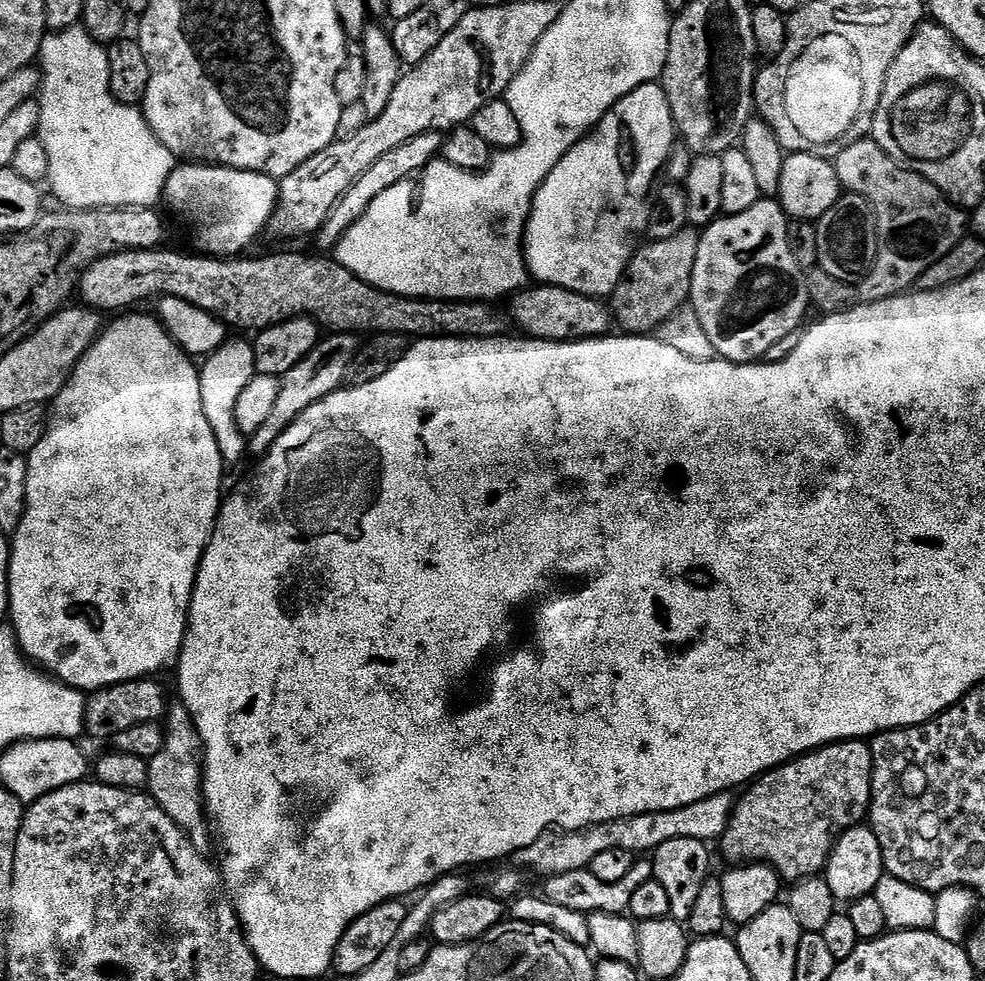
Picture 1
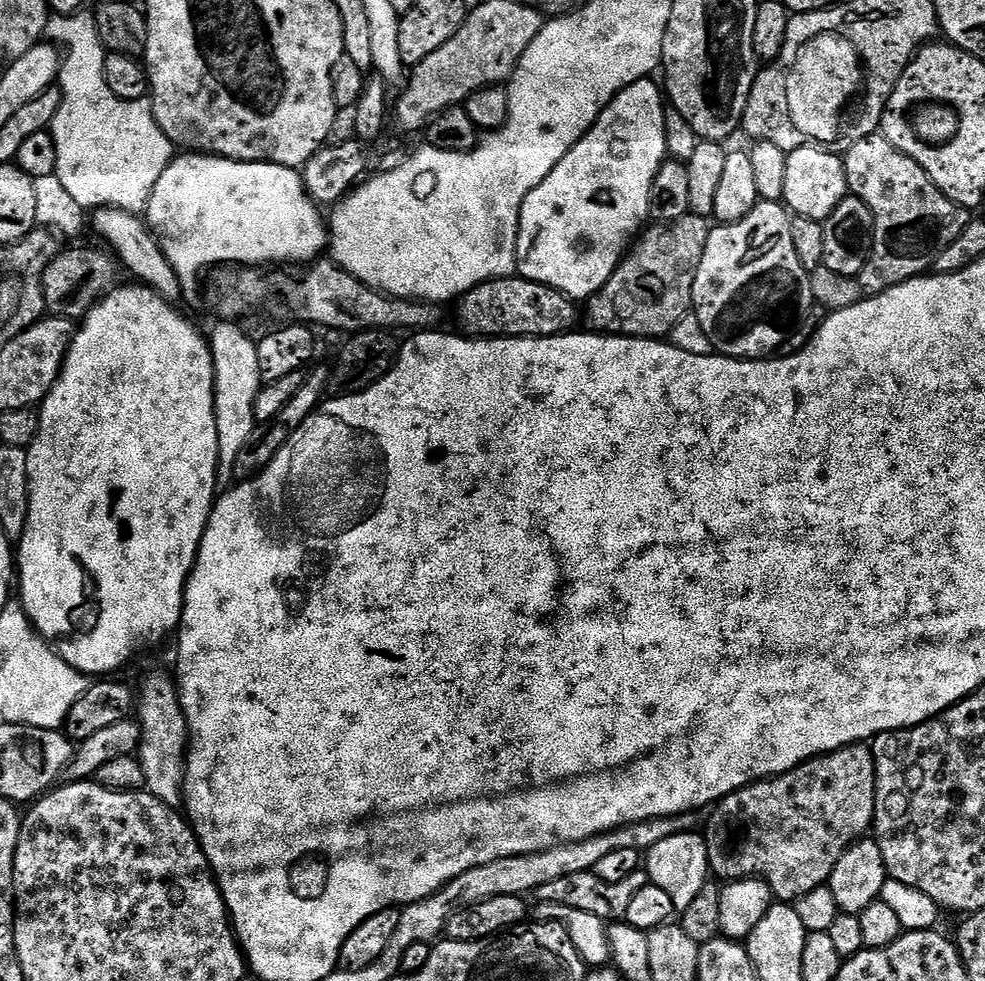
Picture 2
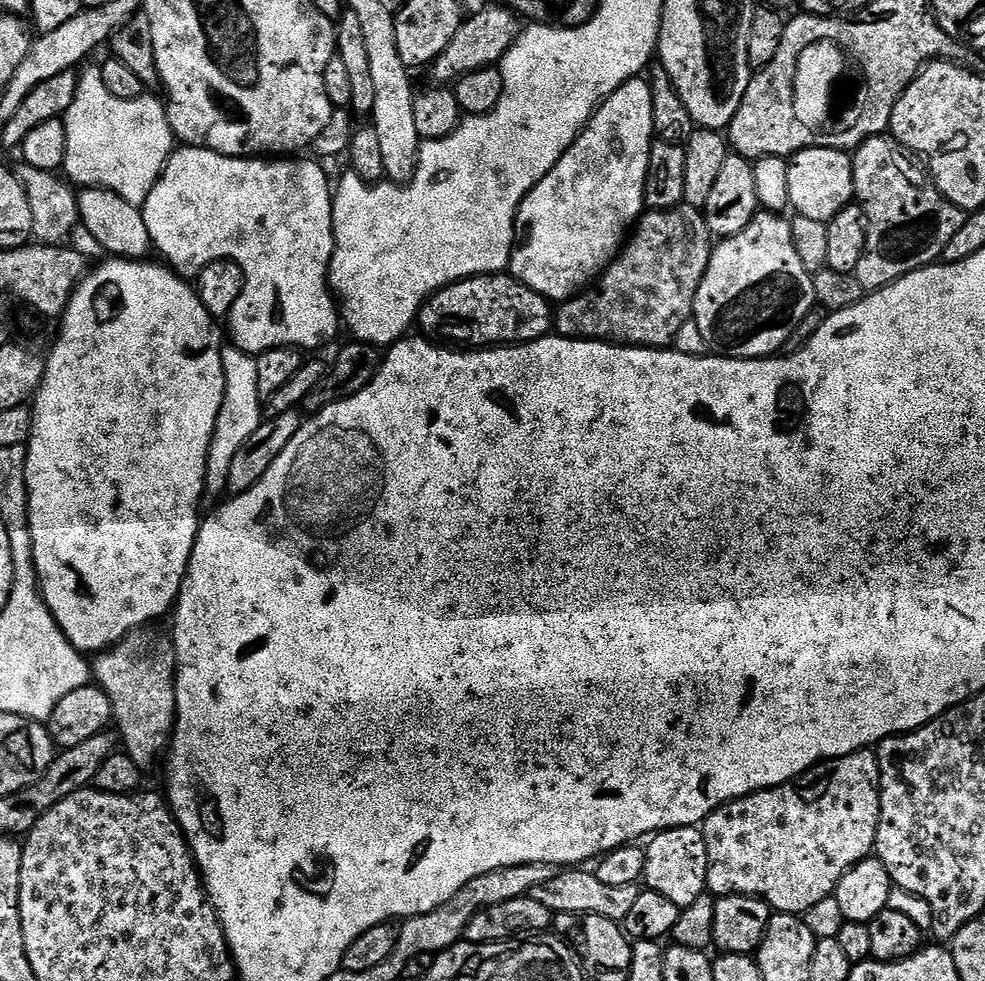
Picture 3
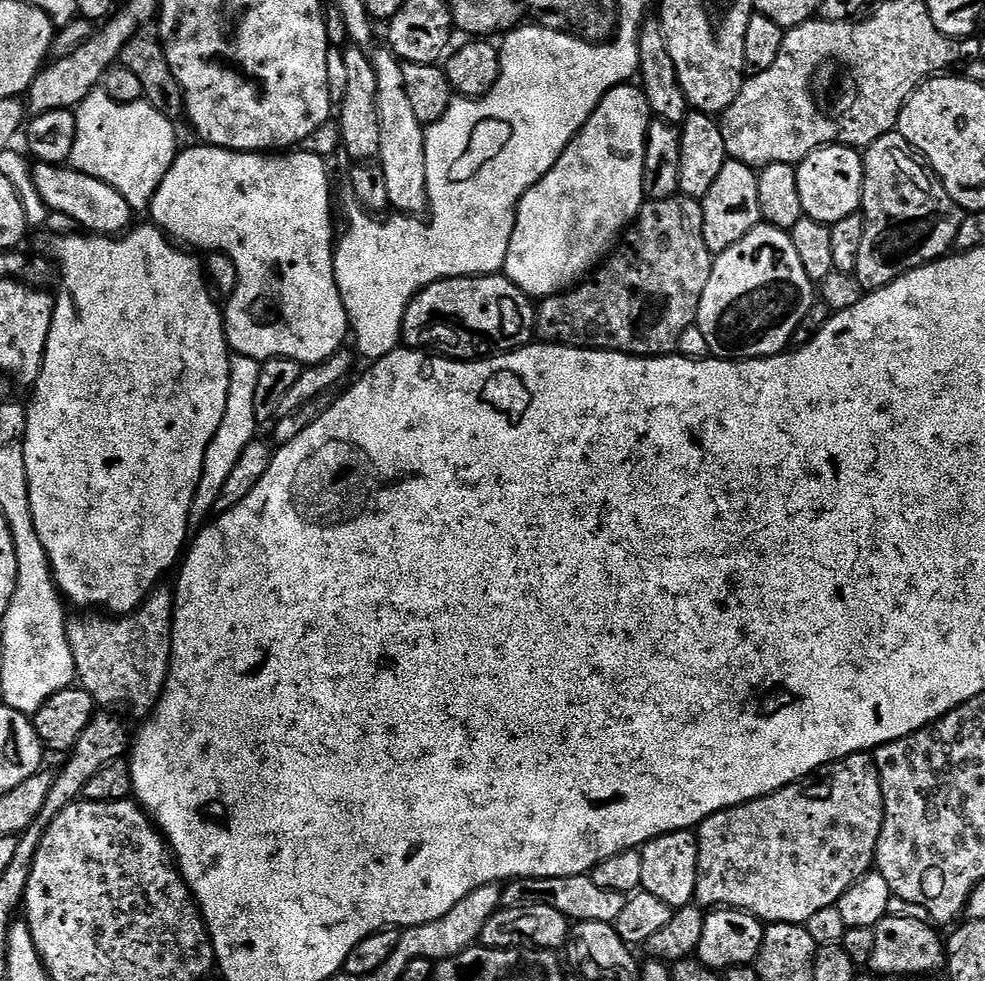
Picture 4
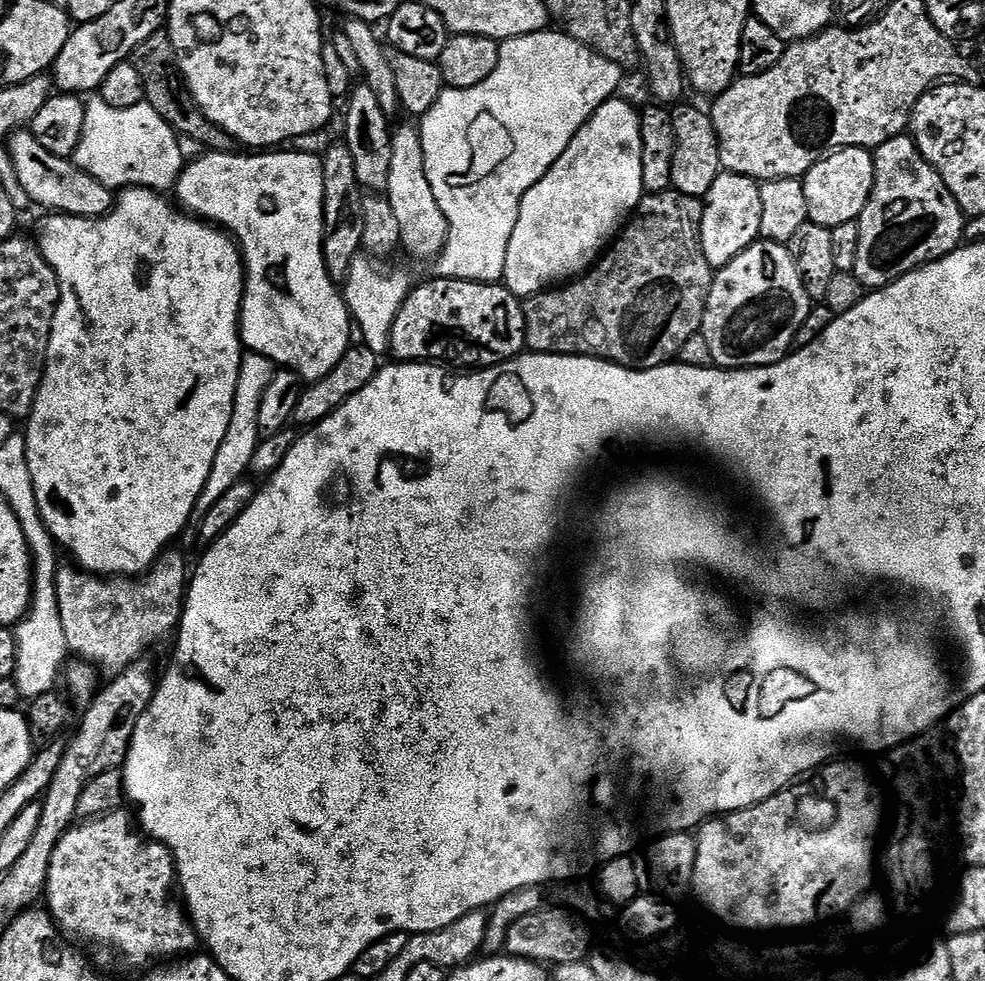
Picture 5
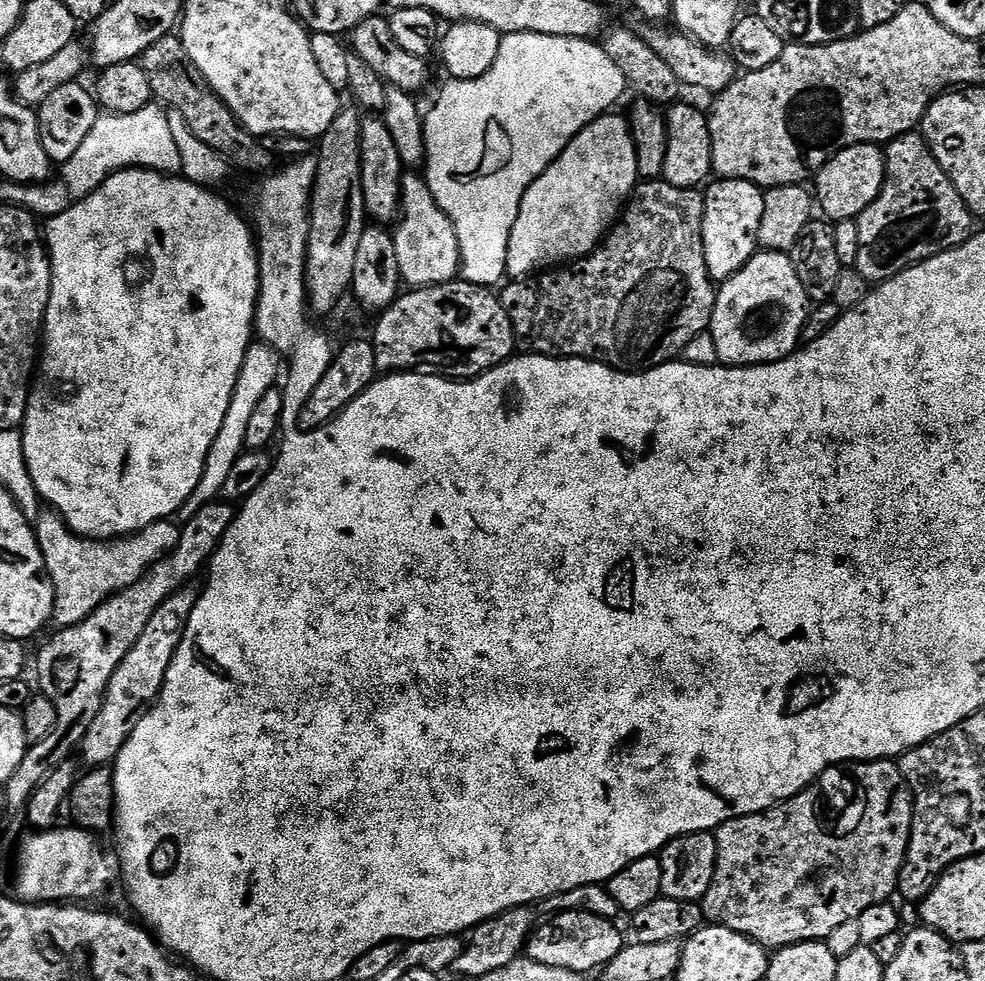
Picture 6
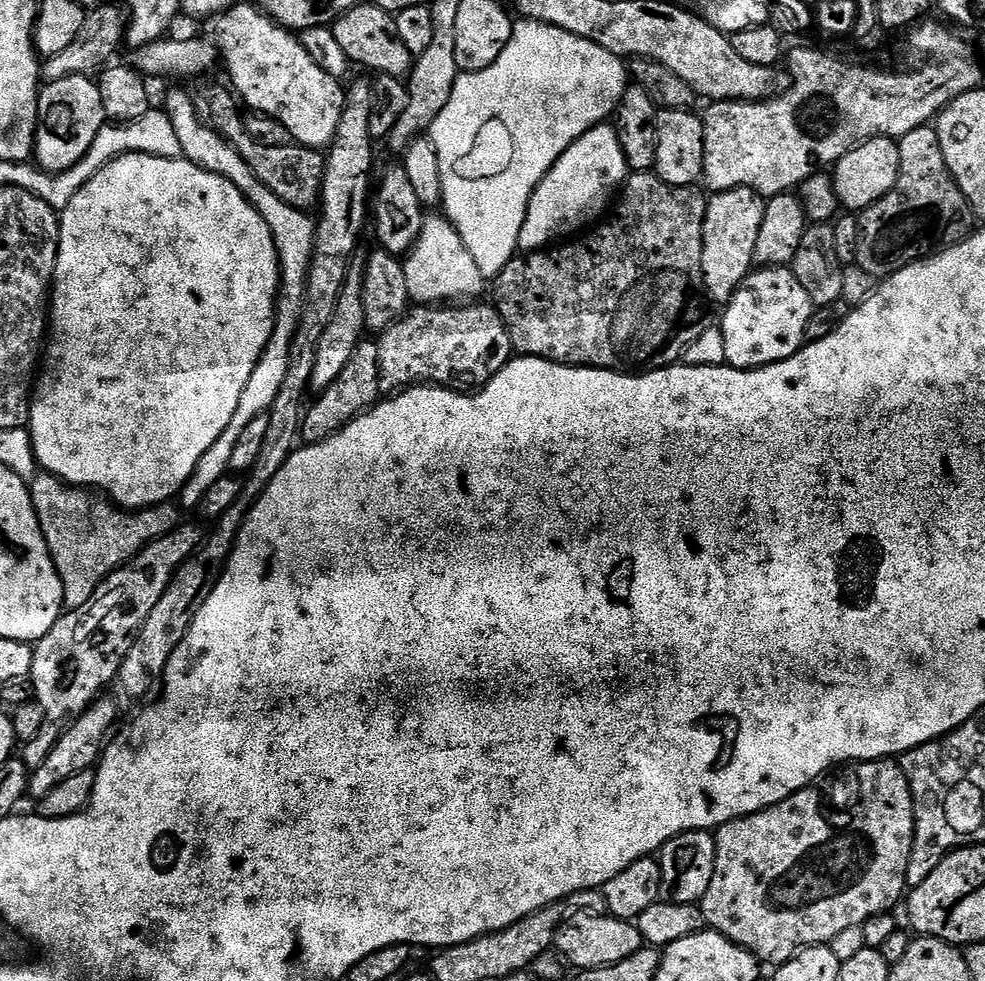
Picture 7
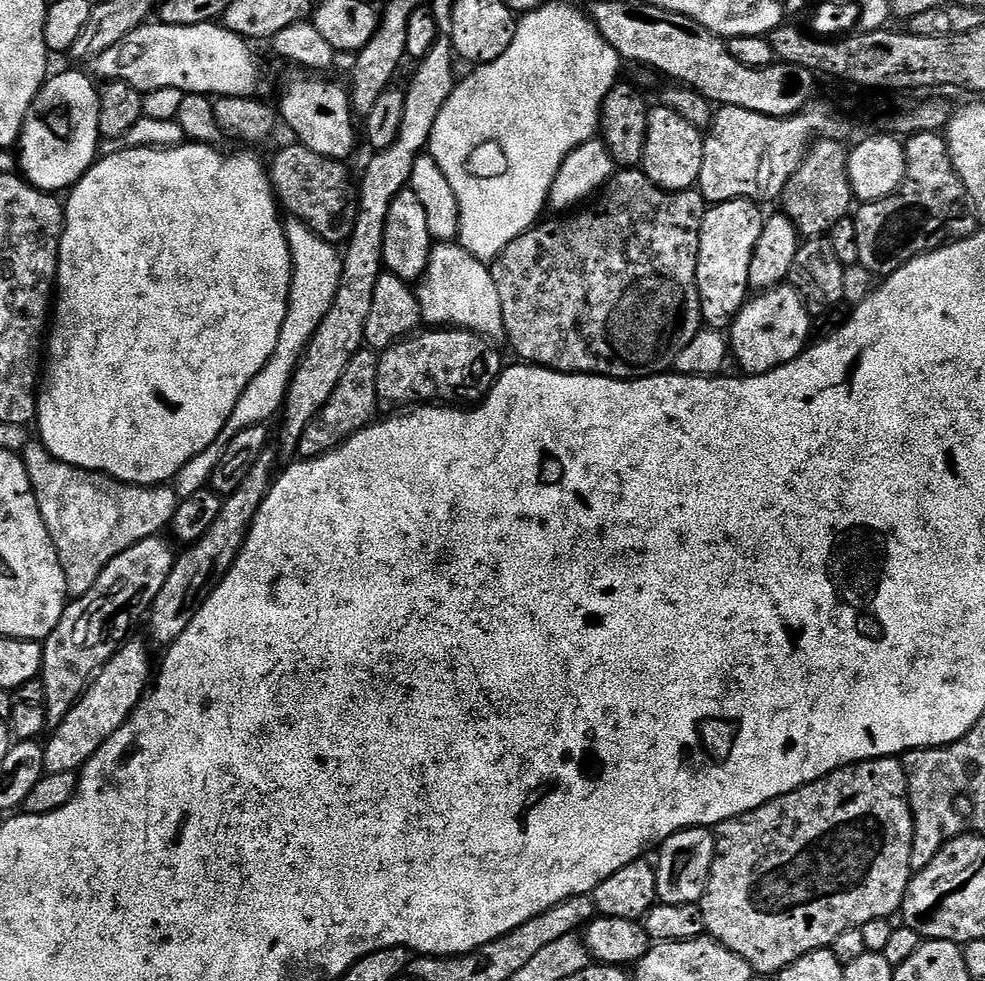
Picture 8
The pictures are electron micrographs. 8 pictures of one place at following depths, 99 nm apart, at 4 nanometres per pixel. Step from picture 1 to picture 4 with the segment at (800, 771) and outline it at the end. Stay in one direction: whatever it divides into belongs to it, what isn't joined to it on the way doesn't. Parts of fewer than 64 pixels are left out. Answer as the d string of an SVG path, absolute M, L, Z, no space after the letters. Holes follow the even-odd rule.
M856 752L844 760L838 760L835 764L828 764L824 768L820 768L811 776L807 776L805 780L799 780L797 784L787 784L769 796L763 796L745 804L715 812L710 818L703 820L698 826L700 853L698 854L698 882L696 883L695 903L705 910L737 908L758 917L765 925L807 925L808 920L814 918L814 914L818 914L818 910L837 907L842 894L846 894L846 890L850 890L850 886L854 886L854 882L861 880L866 873L873 871L876 863L876 847L884 821L884 784L880 780L881 771L881 765L869 753Z

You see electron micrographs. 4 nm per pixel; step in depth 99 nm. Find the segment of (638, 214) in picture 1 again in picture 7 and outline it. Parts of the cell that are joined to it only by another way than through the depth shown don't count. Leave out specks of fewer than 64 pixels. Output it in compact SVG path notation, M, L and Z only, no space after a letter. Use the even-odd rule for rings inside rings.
M611 123L598 124L582 134L582 138L575 140L558 158L558 162L554 162L554 166L534 190L526 218L522 222L519 251L527 254L543 250L572 234L567 232L580 227L583 229L587 220L595 221L596 211L613 199L614 190L619 189L629 175L630 169L622 154L618 134Z

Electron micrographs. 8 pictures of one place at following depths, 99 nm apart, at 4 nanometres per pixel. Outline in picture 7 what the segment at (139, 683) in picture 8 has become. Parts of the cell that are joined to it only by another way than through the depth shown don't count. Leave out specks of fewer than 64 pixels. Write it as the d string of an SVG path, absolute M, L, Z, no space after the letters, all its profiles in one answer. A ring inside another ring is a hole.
M104 694L92 703L81 716L75 717L69 723L62 738L54 746L54 750L50 750L50 758L46 758L46 762L42 762L42 766L31 769L28 790L33 801L39 802L42 798L46 798L46 794L50 794L50 790L54 790L54 786L58 786L58 782L66 782L66 778L78 774L78 770L92 768L99 761L110 733L117 727L116 715L119 712L119 706L108 697L108 694Z

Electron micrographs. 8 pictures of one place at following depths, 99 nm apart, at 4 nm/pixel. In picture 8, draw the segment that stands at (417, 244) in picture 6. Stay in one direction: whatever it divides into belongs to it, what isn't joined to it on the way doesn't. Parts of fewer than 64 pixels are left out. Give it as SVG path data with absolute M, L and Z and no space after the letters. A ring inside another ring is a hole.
M440 242L433 247L416 297L420 303L420 319L425 325L466 328L489 338L504 336L502 302L498 302L498 286L494 286L492 269L459 243Z

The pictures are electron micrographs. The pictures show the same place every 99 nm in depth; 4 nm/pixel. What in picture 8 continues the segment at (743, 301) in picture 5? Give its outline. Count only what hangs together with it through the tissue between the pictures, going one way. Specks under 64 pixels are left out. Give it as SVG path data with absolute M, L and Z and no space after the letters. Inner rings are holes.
M785 282L753 295L736 313L730 325L730 352L734 360L740 363L739 371L757 376L794 362L794 358L809 347L813 323L804 299L796 293L791 283Z

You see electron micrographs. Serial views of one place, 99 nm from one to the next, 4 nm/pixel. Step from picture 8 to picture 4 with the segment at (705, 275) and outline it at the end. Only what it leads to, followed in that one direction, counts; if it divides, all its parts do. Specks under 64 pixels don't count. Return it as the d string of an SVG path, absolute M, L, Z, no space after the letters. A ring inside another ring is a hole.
M728 159L718 173L714 186L706 193L701 203L702 234L706 238L706 246L714 254L730 250L734 242L742 242L750 230L762 223L758 206L758 172L757 169L734 159Z

